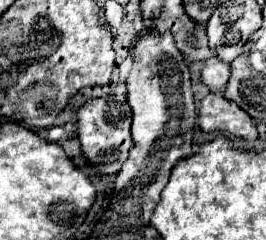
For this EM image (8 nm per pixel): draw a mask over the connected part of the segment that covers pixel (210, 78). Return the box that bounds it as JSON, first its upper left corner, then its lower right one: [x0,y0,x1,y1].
[201,61,231,91]

